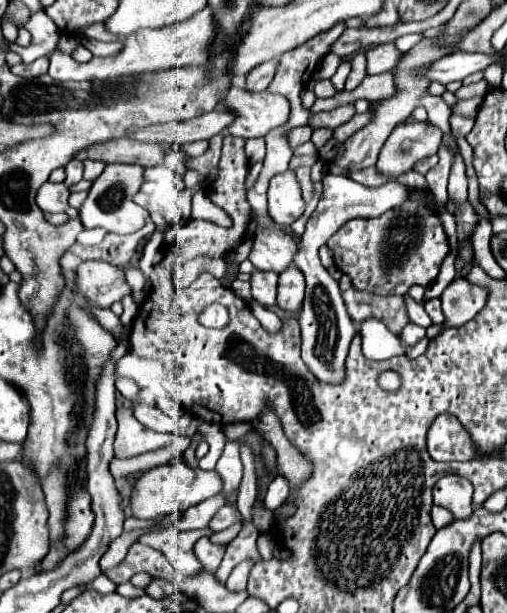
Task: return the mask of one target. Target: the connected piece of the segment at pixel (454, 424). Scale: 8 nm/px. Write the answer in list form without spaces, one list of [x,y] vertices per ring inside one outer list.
[[[439,415],[427,433],[427,449],[435,461],[469,461],[475,457],[475,447],[465,427],[455,415]]]

